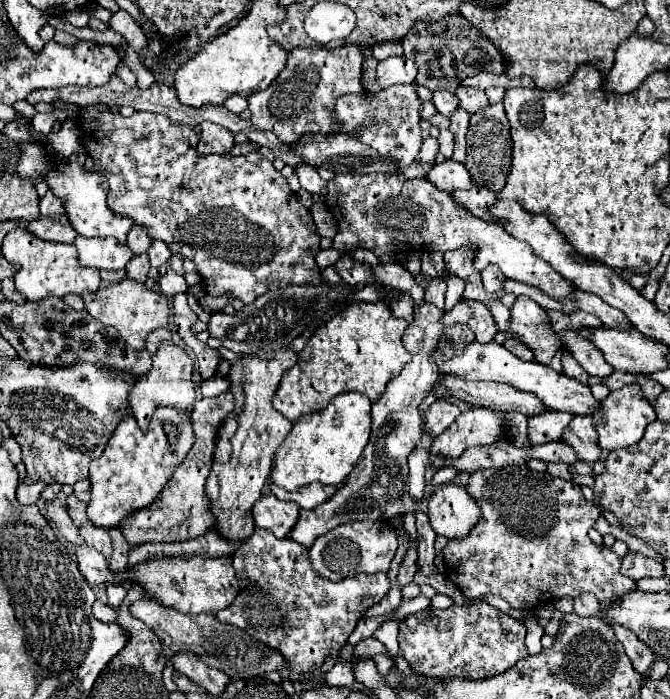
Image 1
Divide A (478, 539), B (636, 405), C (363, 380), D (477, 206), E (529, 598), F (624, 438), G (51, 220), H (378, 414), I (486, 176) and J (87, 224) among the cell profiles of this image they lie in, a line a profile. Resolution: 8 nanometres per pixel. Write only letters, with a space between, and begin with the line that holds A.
A E
B F
C
D
G
H
I
J

